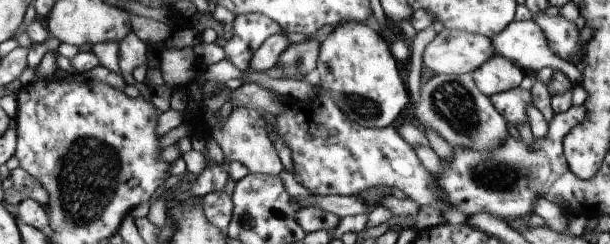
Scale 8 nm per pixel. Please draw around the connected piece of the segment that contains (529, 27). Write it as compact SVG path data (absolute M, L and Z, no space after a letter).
M532 19L510 22L506 28L502 29L502 32L499 32L496 36L491 36L490 42L492 42L492 48L494 48L496 55L506 57L510 62L517 65L523 73L528 70L540 70L540 68L547 66L553 70L560 70L564 73L572 82L573 86L580 85L582 76L580 76L578 67L562 60L562 58L558 58L558 56L550 50L550 46L548 46L548 42L546 42L542 30L537 28L537 24L534 24Z

